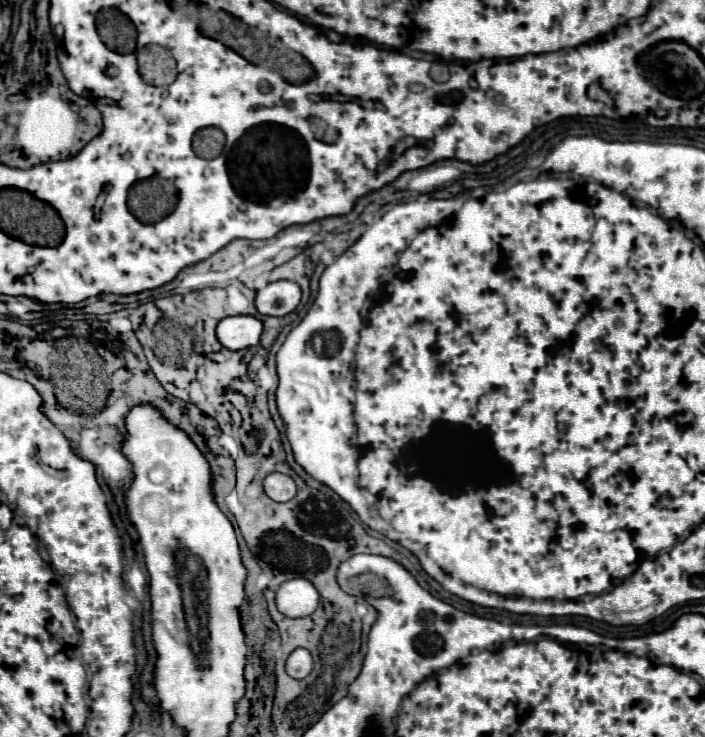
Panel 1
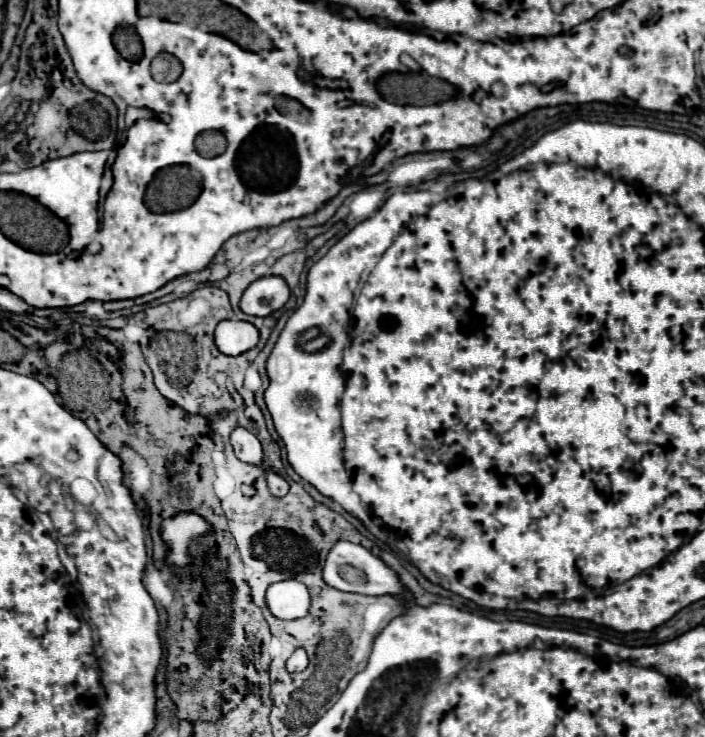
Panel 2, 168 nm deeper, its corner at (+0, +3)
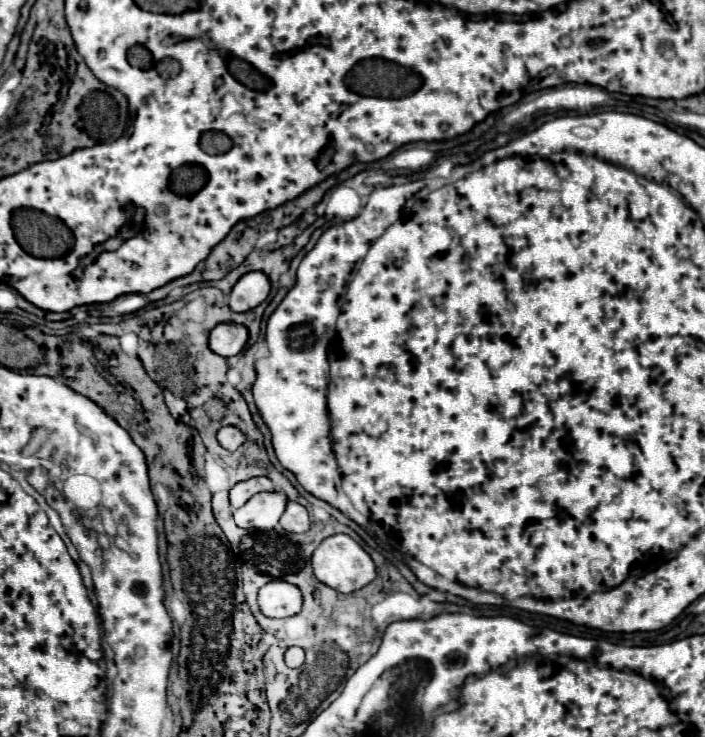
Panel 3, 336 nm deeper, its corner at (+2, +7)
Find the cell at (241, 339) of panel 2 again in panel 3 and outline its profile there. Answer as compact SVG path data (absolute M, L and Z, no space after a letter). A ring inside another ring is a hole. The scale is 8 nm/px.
M219 323L209 333L209 347L221 357L233 357L245 347L247 337L249 337L247 327L237 323Z

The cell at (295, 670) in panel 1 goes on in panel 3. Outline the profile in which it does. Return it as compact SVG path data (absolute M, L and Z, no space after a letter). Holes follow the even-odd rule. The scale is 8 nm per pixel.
M289 647L285 653L287 667L301 667L305 661L305 651L301 647Z

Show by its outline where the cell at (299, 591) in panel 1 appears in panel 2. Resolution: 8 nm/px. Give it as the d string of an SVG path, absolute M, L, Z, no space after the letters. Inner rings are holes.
M285 579L269 585L267 589L267 607L269 611L285 621L305 617L309 613L311 597L303 583L297 579Z

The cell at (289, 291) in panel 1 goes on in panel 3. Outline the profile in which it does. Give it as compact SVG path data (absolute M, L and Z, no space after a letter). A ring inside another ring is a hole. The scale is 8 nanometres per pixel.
M253 271L249 275L243 275L235 283L235 287L229 295L229 307L237 313L251 311L267 299L269 289L271 289L269 279L267 279L267 275L261 275L261 271Z

